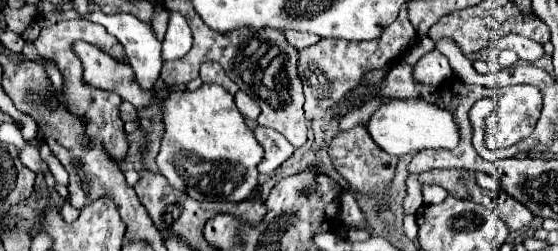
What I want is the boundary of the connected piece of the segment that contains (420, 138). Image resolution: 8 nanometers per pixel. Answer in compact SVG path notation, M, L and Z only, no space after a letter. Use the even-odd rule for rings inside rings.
M405 100L405 102L391 102L389 106L383 106L377 110L371 120L367 122L369 136L385 150L387 154L393 156L403 156L403 154L415 154L423 148L455 148L459 144L459 128L451 116L451 112L441 110L439 106L433 106L425 100Z

